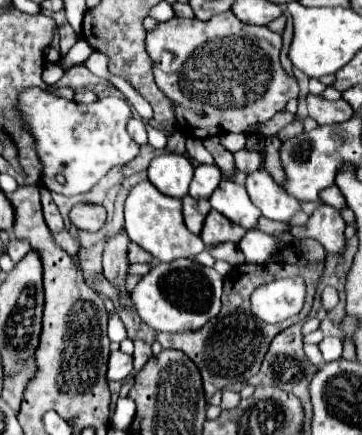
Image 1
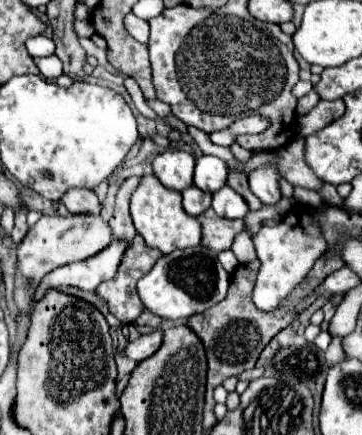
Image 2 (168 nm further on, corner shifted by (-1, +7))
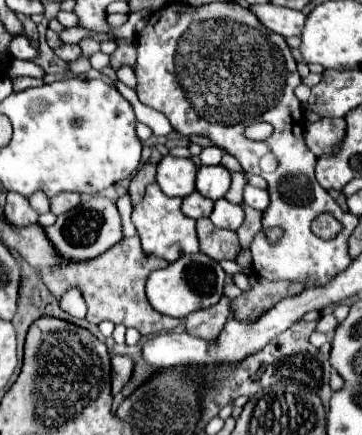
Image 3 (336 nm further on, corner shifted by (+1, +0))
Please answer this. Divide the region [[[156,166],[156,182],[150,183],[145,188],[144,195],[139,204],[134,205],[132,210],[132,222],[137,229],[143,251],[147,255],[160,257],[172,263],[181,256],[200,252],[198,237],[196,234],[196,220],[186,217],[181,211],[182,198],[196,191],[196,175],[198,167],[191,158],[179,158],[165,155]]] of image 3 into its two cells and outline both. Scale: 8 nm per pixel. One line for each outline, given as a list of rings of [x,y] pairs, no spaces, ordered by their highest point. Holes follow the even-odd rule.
[[[165,155],[156,166],[156,183],[167,197],[185,198],[196,191],[198,167],[191,158]]]
[[[156,182],[146,186],[141,202],[133,207],[132,222],[137,229],[142,249],[147,255],[172,263],[183,255],[200,252],[196,220],[186,217],[181,211],[181,205],[182,198],[167,197]]]

